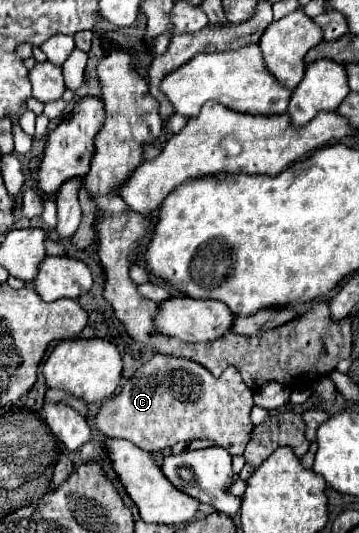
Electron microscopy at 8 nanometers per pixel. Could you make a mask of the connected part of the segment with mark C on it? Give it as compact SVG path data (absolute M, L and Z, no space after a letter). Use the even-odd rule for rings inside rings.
M154 354L144 366L134 372L132 378L126 380L126 384L114 398L108 398L102 404L96 416L96 428L106 438L122 438L148 452L158 452L184 440L212 440L216 442L216 446L226 448L234 456L244 454L250 430L254 428L250 422L252 406L252 390L242 382L240 372L234 366L226 368L224 374L216 380L204 366L188 358L176 358L172 354Z

